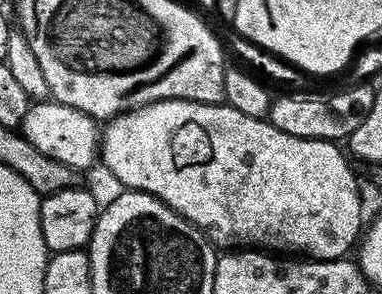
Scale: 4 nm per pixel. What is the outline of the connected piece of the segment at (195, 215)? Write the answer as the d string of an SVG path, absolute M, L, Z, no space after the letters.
M183 98L150 102L125 114L117 114L105 123L100 134L100 162L110 169L110 174L128 190L143 190L146 194L156 196L166 206L170 206L177 214L184 216L192 225L201 230L215 247L218 248L257 248L263 252L285 252L290 256L305 256L310 260L323 262L345 258L355 249L364 230L362 222L362 198L354 194L358 182L354 179L354 170L350 167L351 159L344 153L341 145L325 142L319 138L301 138L288 136L288 132L280 132L266 118L244 116L244 112L236 112L236 108L225 104L204 104L189 102Z

